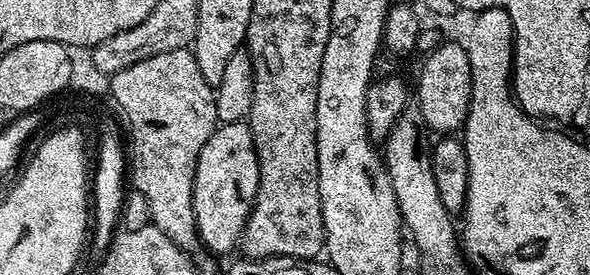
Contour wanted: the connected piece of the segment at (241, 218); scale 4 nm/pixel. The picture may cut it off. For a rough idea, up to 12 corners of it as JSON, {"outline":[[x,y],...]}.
{"outline":[[250,126],[205,141],[193,181],[200,244],[240,246],[259,192]]}

